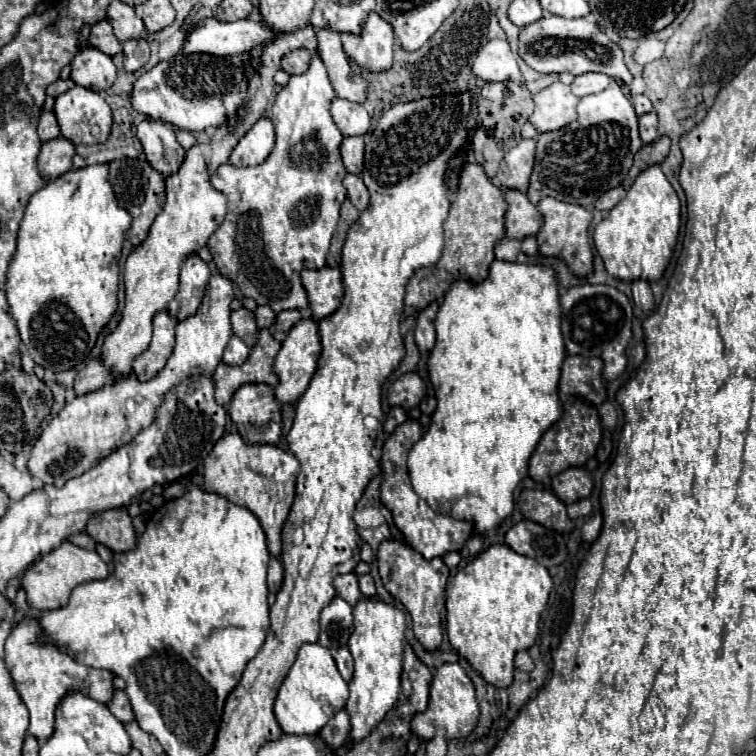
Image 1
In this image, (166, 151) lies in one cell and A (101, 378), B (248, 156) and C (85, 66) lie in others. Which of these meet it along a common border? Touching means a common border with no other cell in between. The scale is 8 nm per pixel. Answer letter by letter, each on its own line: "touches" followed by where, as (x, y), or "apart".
A: touches (180, 166)
B: apart
C: apart

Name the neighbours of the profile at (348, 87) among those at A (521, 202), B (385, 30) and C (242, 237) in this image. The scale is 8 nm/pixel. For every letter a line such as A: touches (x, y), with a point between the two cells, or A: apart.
A: apart
B: touches (344, 52)
C: touches (326, 72)

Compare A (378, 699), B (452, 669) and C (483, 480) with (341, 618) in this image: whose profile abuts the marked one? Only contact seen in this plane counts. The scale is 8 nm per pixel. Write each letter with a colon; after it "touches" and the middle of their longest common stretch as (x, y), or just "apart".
A: touches (352, 626)
B: apart
C: apart

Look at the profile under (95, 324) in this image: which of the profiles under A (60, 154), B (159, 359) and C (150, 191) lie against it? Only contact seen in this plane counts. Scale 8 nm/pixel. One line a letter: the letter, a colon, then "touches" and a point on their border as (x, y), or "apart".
A: touches (60, 175)
B: apart
C: touches (118, 201)

